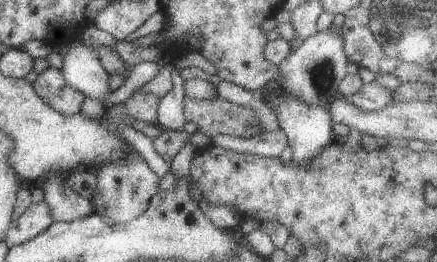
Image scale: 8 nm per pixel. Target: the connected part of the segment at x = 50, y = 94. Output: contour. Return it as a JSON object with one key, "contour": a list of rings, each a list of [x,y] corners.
{"contour":[[[48,66],[46,71],[38,74],[31,85],[45,104],[58,110],[61,114],[70,116],[70,114],[81,112],[85,95],[70,88],[64,82],[64,76],[60,70]]]}

